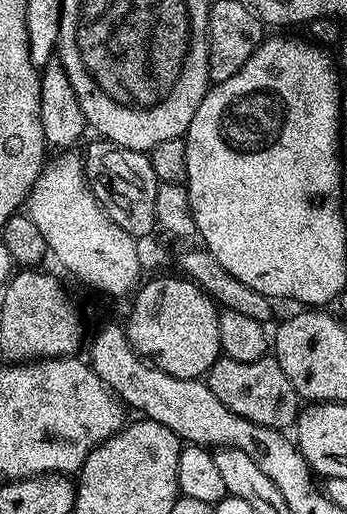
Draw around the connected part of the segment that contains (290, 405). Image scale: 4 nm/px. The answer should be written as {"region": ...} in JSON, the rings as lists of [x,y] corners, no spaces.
{"region":[[[266,356],[259,360],[244,362],[220,357],[210,368],[207,381],[211,392],[219,399],[219,404],[231,408],[235,416],[249,420],[251,424],[261,424],[272,430],[288,431],[296,423],[299,413],[299,399],[287,372],[279,368],[276,357]]]}

